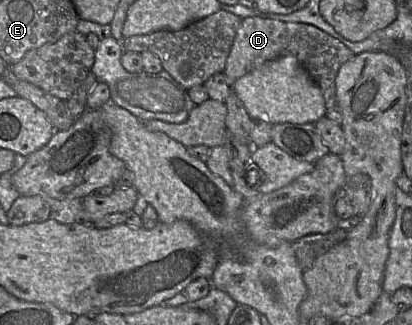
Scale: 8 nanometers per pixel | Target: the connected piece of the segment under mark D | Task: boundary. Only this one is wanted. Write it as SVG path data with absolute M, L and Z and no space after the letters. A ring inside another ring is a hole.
M258 16L242 19L226 60L223 74L232 87L237 79L251 70L286 55L296 57L319 86L327 109L338 106L336 76L340 67L354 58L355 54L339 40L310 24L283 22Z

